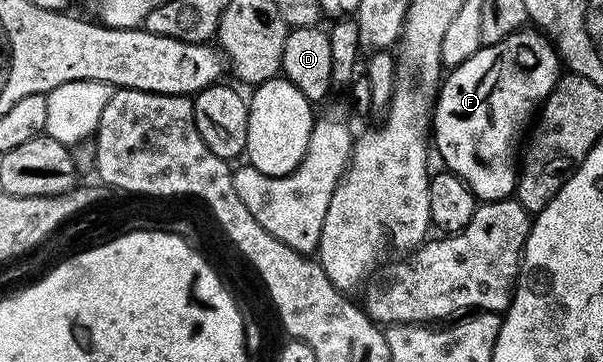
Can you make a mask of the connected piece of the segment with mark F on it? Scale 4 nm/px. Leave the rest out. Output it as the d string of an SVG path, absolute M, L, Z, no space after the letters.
M522 28L509 34L506 38L500 38L497 42L491 42L482 45L481 49L475 52L475 56L471 56L467 60L463 60L463 64L452 67L448 71L447 77L442 81L439 87L439 97L433 108L433 116L431 119L431 138L435 143L435 150L441 153L441 158L446 162L448 169L466 182L471 188L471 192L481 202L497 202L500 198L510 197L517 188L517 175L519 173L519 148L517 152L517 141L521 138L521 129L525 126L525 121L529 117L532 119L538 113L539 107L545 102L551 94L554 86L559 79L559 55L552 42L544 33L538 32L533 28Z

